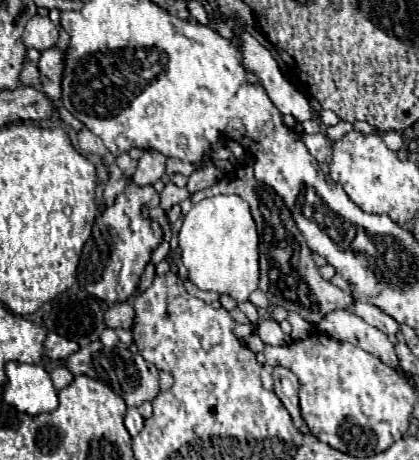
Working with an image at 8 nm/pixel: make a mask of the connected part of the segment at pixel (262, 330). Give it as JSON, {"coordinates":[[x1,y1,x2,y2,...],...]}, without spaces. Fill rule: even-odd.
{"coordinates":[[272,318,260,320,256,326,256,332,264,344,270,344,270,346,282,346,284,344,284,334,282,334,278,322]]}

